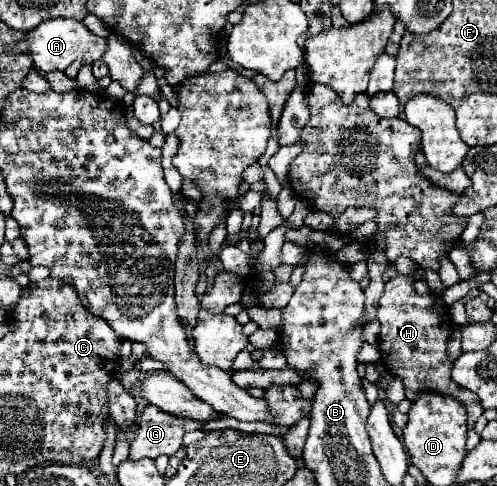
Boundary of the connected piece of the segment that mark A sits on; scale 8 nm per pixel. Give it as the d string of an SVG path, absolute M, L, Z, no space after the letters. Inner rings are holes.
M47 19L29 31L29 39L19 43L17 51L31 53L33 65L41 71L65 71L75 59L81 59L85 65L93 65L105 53L105 39L93 35L77 19Z

